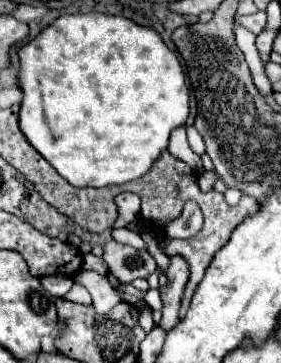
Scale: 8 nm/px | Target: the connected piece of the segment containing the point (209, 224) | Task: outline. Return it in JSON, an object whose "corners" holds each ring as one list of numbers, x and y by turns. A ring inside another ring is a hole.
{"corners":[[192,190,190,196,192,196,192,198,198,202,198,206,202,208,204,224,202,224,200,232,198,232,194,238,186,238,186,240,170,240,170,242,168,242,168,248,166,248,170,256,172,256,172,254,182,254,182,256,190,262,190,276,188,284,186,284,186,290,184,290,184,298,182,298,180,318,184,318,184,314,186,314,186,310,188,310,188,306,190,306,190,298,192,298,196,286,200,284,200,280,204,278,204,272,206,272,206,268,210,266,214,254,230,240,232,230,234,230,244,218,248,218,248,216,252,216,254,212,260,210,258,202,256,202,252,196,242,196,242,200,240,200,236,206,228,206,228,204,224,202,224,196,218,194,218,192,214,192,214,190,208,190,206,194,202,194,200,190]]}

